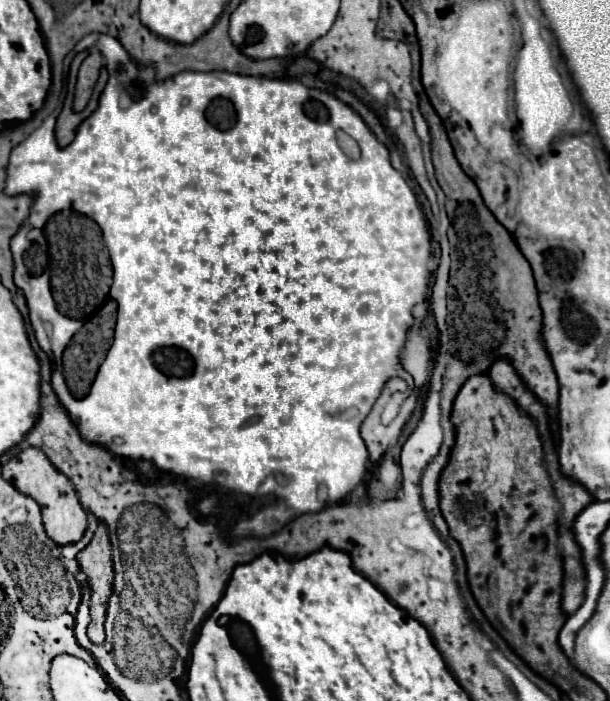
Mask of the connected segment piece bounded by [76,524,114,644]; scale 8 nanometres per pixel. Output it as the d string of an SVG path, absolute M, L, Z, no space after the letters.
M104 524L98 526L92 542L82 552L78 552L76 560L80 570L88 576L88 584L92 588L92 598L90 598L92 622L88 626L88 636L94 644L104 644L104 620L106 620L106 608L114 580L110 538Z

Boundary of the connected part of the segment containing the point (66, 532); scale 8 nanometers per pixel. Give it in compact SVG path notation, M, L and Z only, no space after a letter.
M38 448L22 450L18 456L14 456L12 460L8 460L2 466L2 478L10 480L22 494L34 498L40 504L46 534L58 546L74 544L84 536L84 530L88 526L88 516L78 502L76 490L70 484L70 480L50 464L50 460L46 458L46 454L42 450L38 450Z

